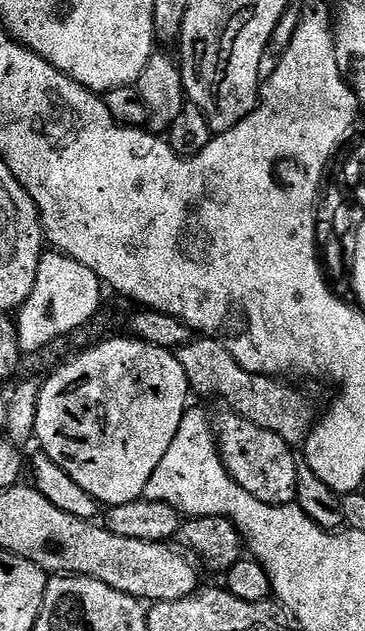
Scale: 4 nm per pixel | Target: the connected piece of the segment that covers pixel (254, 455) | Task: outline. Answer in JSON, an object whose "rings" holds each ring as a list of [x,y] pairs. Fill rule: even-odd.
{"rings":[[[224,410],[220,417],[215,417],[214,431],[224,469],[235,484],[246,490],[246,494],[267,504],[290,504],[295,501],[298,462],[292,458],[293,449],[288,441],[270,430],[262,430],[262,426],[254,426],[254,422],[231,410]]]}

